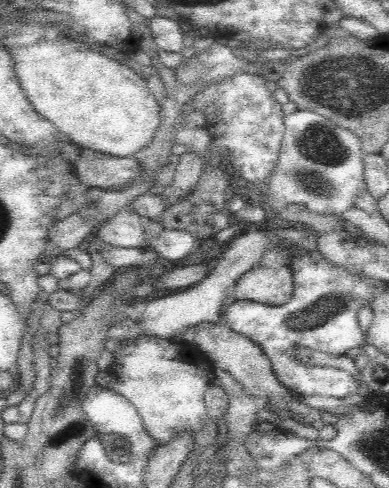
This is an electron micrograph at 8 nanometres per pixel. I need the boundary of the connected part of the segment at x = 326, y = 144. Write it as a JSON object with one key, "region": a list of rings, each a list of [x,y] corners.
{"region":[[[297,110],[284,115],[283,121],[285,134],[280,146],[280,156],[270,180],[260,191],[262,201],[268,204],[268,210],[273,214],[277,214],[286,205],[303,204],[312,213],[342,217],[344,212],[355,206],[356,195],[364,185],[362,142],[347,128],[334,124],[316,112]]]}

